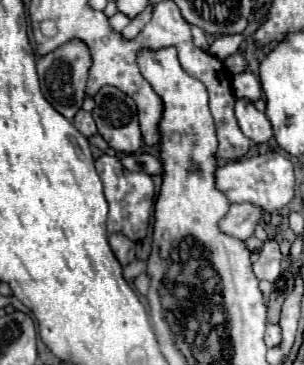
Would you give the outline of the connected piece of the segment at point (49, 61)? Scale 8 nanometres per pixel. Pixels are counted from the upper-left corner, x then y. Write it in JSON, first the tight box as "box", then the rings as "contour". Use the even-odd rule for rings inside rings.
{"box":[37,38,91,120],"contour":[[[73,38],[65,44],[61,44],[57,50],[53,50],[53,52],[49,52],[37,60],[37,74],[39,74],[39,82],[41,82],[41,92],[47,98],[47,102],[57,112],[61,112],[67,120],[71,120],[83,104],[89,66],[91,66],[89,48],[79,38]]]}

